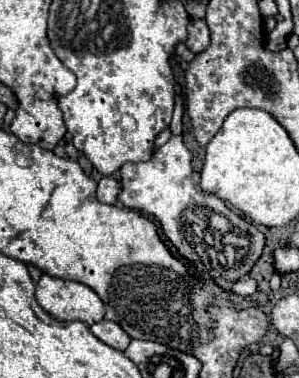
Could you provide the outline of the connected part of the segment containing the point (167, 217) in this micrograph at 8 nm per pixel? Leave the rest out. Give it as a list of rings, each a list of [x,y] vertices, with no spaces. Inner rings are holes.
[[[171,137],[149,161],[125,163],[121,173],[119,201],[133,211],[155,217],[181,257],[197,271],[195,277],[233,283],[253,269],[265,249],[265,235],[243,215],[233,213],[219,197],[199,193],[191,181],[191,153],[181,137]]]

